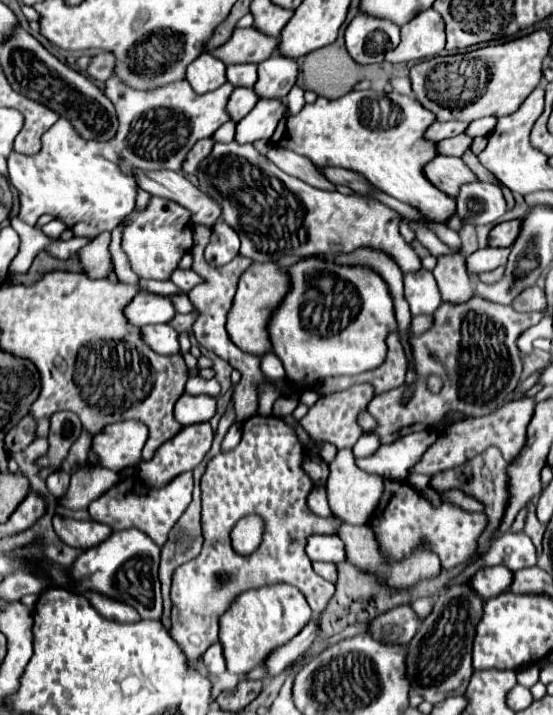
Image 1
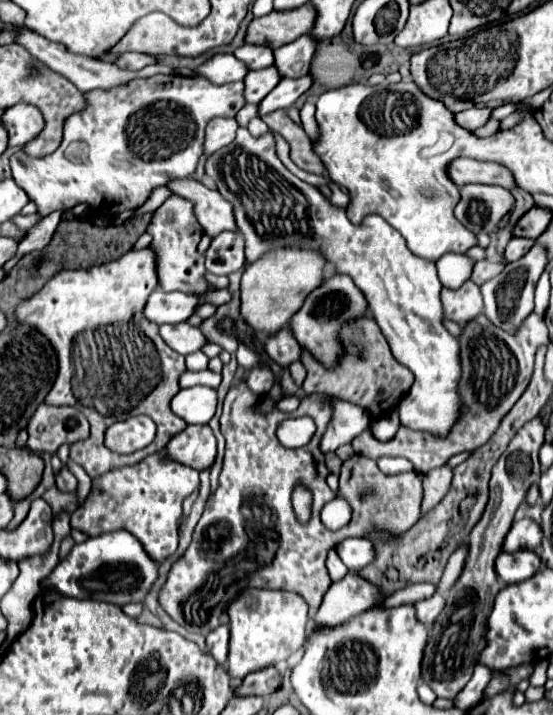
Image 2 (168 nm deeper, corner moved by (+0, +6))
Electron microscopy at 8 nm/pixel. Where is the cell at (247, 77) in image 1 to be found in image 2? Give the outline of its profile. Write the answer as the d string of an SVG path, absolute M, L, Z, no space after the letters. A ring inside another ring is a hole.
M243 45L239 47L233 55L245 63L247 69L265 69L273 65L273 57L271 57L271 49L269 47L257 47L257 45Z

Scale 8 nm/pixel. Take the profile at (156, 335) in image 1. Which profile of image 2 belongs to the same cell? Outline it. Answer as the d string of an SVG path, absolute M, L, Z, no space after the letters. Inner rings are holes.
M187 323L159 325L159 335L173 351L177 351L181 355L199 351L201 345L205 345L205 337L201 335L201 331Z

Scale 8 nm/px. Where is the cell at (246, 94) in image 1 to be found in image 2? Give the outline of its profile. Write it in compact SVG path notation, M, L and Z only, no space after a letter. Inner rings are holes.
M267 67L261 71L249 71L243 79L245 83L245 91L243 97L247 103L259 103L277 83L279 83L279 73L275 67Z

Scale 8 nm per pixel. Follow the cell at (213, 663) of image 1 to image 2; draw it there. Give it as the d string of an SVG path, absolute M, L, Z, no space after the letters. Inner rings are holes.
M221 625L219 629L215 629L207 635L207 649L219 665L225 665L225 661L227 661L227 641L229 641L227 625Z

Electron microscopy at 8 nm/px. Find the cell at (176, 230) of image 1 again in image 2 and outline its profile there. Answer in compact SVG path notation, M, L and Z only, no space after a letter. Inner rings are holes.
M171 195L151 217L147 225L147 233L153 237L149 249L155 253L155 269L159 277L159 285L163 291L183 291L183 293L203 293L207 283L203 279L205 265L203 255L197 255L197 243L201 241L203 231L195 221L191 201Z

